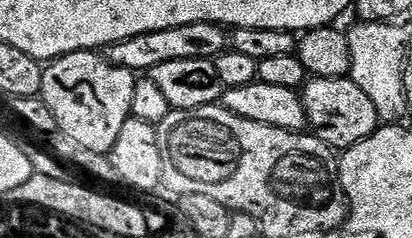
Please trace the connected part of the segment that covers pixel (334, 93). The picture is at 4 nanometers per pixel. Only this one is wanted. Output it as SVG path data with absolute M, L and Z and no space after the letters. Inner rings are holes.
M351 77L312 78L305 81L302 97L311 133L337 151L343 152L363 138L369 138L381 125L382 120L370 96L366 96L366 92L362 92L362 88L358 88Z

